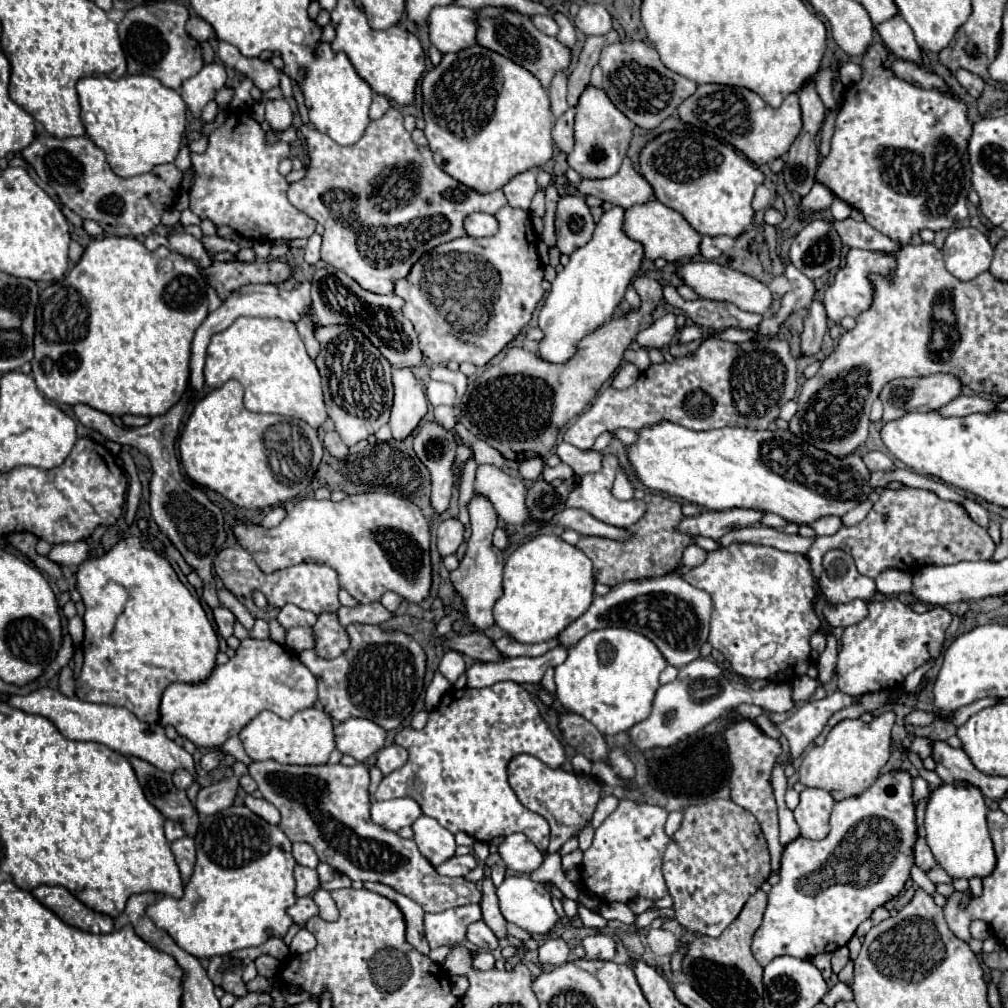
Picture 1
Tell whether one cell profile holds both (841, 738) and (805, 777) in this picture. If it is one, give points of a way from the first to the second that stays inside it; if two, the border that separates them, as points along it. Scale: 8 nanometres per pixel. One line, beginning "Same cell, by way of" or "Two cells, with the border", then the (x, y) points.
Same cell, by way of (813, 774)

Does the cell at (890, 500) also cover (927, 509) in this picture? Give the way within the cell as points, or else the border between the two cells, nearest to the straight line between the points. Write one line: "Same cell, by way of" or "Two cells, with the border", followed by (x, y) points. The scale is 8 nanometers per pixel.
Same cell, by way of (891, 500)

